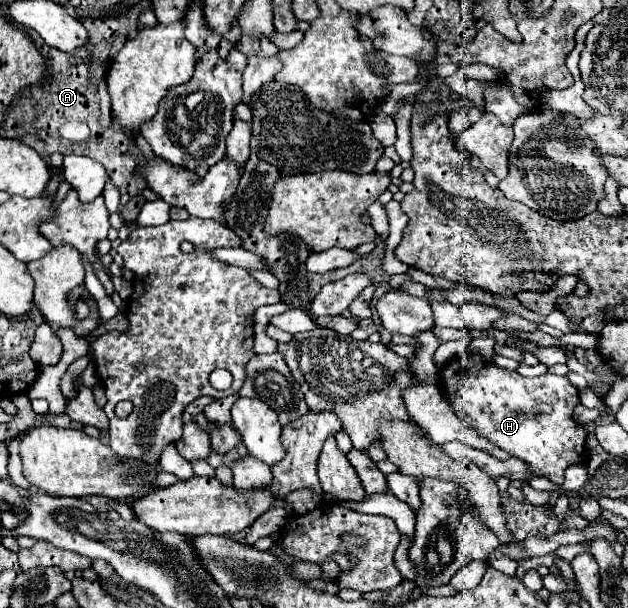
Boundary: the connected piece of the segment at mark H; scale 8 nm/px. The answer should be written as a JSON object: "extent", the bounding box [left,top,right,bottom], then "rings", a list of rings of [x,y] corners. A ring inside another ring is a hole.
{"extent":[442,357,588,485],"rings":[[[458,357],[442,369],[442,383],[448,401],[462,423],[474,427],[480,437],[486,437],[510,457],[524,461],[530,475],[546,477],[552,483],[562,485],[564,471],[586,461],[584,447],[588,433],[572,419],[574,407],[580,405],[580,397],[566,377],[544,373],[530,379],[490,361]]]}

